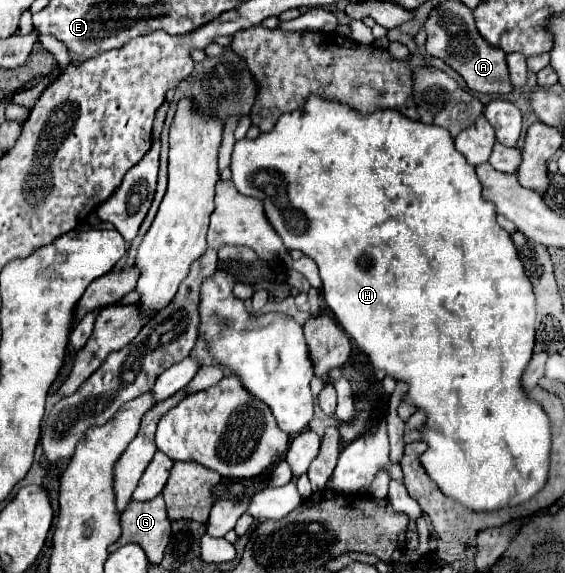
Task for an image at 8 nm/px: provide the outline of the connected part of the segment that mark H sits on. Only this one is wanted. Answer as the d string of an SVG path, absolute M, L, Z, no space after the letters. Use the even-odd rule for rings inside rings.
M311 96L305 102L303 114L299 110L283 114L271 132L259 134L257 138L243 138L235 144L231 158L233 184L243 196L251 196L263 202L265 216L273 230L281 236L287 250L297 248L319 266L323 280L323 298L343 330L357 342L357 346L369 356L371 364L377 370L385 370L409 384L409 392L403 400L415 404L417 408L427 410L423 442L429 444L427 452L421 454L421 464L427 474L439 484L443 494L455 498L457 502L471 506L475 512L491 512L501 506L519 506L533 498L541 486L545 486L549 472L549 418L529 400L521 388L521 372L531 360L533 342L535 342L535 296L531 282L525 276L525 268L517 256L511 236L495 222L495 206L481 196L481 182L475 174L475 168L467 164L465 156L453 146L449 132L439 126L429 126L413 122L397 110L377 110L373 114L361 116L357 110L341 104L337 100L327 100L321 96ZM361 260L367 260L367 268L361 266Z

